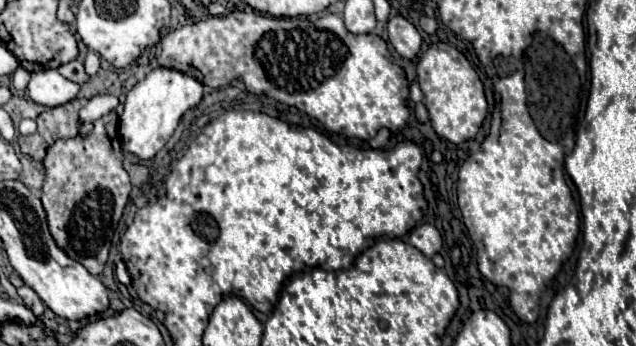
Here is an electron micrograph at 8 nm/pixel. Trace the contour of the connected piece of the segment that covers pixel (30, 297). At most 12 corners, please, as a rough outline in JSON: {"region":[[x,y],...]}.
{"region":[[31,287],[17,289],[23,305],[37,317],[45,311],[43,301]]}

